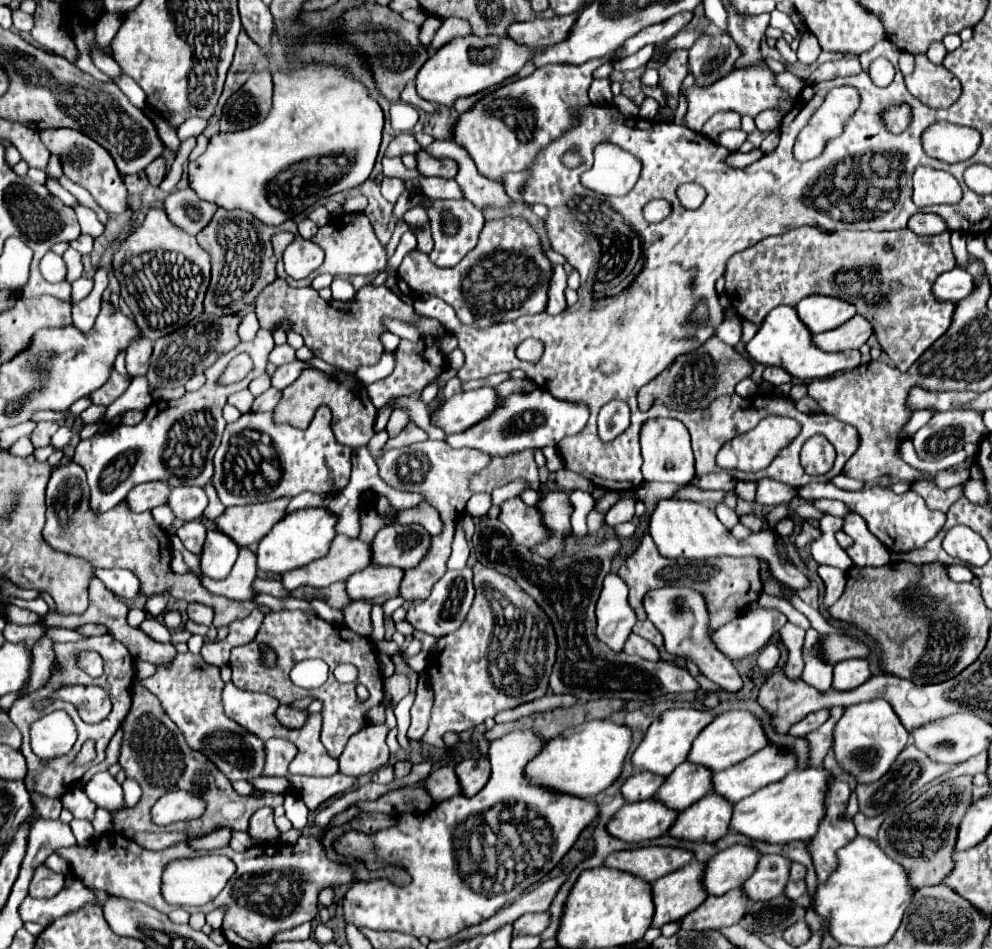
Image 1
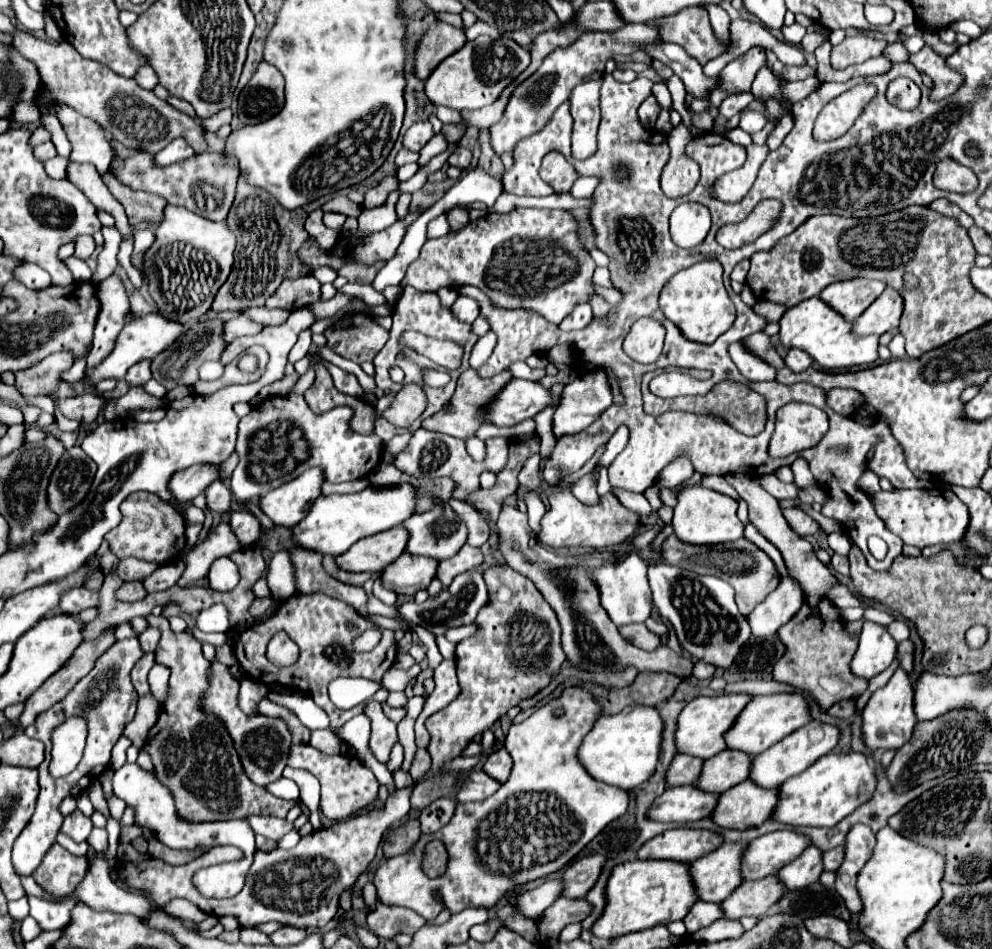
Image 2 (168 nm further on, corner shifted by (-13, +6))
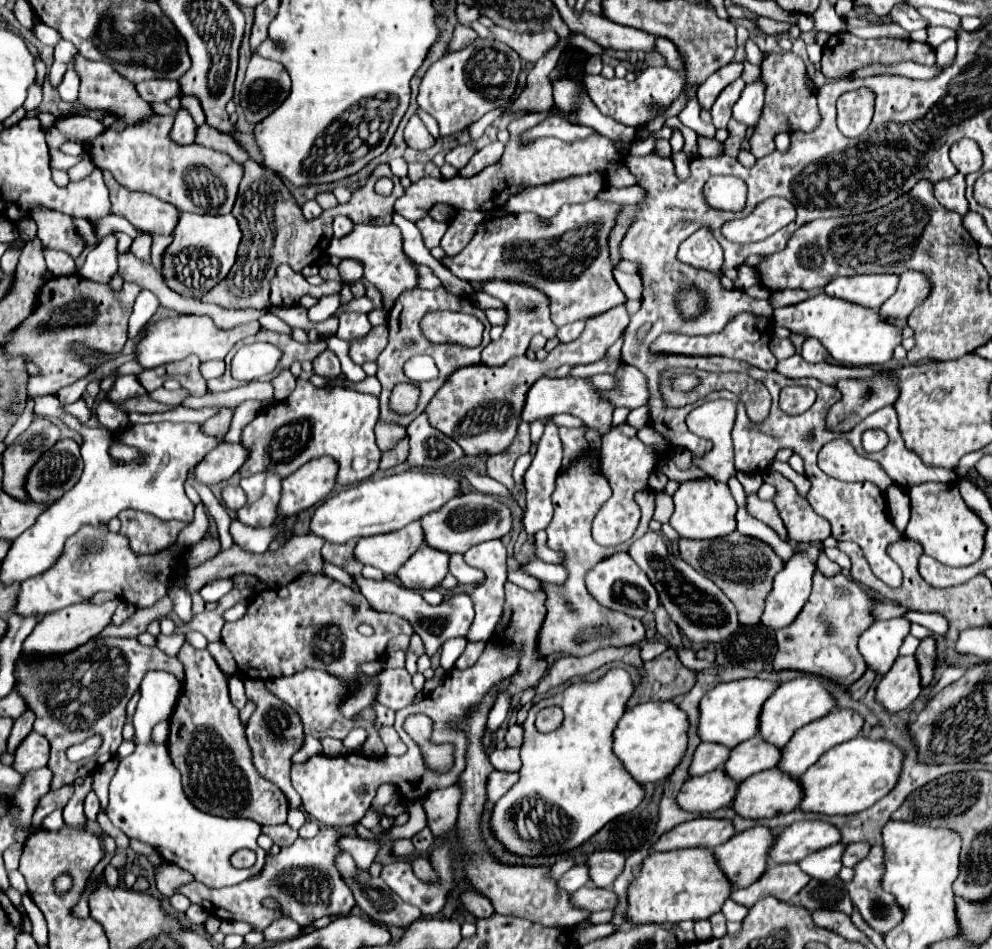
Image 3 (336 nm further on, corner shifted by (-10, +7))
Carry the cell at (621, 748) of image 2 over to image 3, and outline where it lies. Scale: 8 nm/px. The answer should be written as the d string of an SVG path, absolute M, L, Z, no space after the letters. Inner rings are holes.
M646 702L628 708L612 732L612 752L622 762L624 770L638 782L664 780L682 760L686 750L686 714L674 702Z

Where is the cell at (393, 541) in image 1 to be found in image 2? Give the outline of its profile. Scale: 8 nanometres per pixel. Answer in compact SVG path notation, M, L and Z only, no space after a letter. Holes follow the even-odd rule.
M449 505L413 515L403 527L411 533L407 551L435 559L453 557L467 543L469 535L463 519Z

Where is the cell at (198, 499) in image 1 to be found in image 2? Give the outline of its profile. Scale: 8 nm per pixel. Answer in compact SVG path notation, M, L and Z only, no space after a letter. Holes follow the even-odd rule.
M215 481L213 485L209 485L205 495L207 495L207 507L213 511L221 511L221 513L229 511L235 501L229 485L223 481Z

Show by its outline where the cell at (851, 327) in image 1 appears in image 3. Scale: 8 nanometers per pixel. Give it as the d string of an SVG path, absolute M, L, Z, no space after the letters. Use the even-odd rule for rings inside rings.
M908 270L900 276L900 284L898 290L882 304L880 308L880 318L882 320L906 320L910 316L910 312L922 304L922 300L928 296L930 286L928 280L924 278L924 274Z

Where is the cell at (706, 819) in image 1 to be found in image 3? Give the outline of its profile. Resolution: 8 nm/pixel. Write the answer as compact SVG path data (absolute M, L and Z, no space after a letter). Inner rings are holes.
M776 768L758 772L740 782L732 808L742 818L762 820L796 810L800 804L800 784Z

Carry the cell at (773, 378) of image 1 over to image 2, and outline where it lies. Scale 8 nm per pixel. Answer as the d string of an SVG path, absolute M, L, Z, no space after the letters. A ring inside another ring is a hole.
M789 349L787 357L785 357L785 365L787 365L791 371L801 373L801 371L805 371L807 367L813 365L813 359L811 359L811 355L807 355L807 353L801 351L801 349Z

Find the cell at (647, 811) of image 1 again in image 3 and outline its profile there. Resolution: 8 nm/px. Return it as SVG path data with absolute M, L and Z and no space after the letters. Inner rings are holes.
M722 768L704 776L688 778L676 798L676 804L686 812L710 814L718 808L730 806L738 784L724 774Z

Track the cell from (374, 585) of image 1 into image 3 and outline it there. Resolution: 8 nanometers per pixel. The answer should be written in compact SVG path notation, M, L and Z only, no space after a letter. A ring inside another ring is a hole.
M424 544L398 568L396 576L404 588L436 588L448 574L448 556L450 554Z

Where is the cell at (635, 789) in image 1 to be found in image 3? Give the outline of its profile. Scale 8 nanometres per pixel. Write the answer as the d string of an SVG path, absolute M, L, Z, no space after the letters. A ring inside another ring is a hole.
M700 744L696 750L694 750L694 756L692 756L692 762L690 762L690 768L688 768L688 774L690 776L702 776L702 774L708 774L716 768L722 768L724 766L724 760L728 758L728 748L722 748L720 744Z

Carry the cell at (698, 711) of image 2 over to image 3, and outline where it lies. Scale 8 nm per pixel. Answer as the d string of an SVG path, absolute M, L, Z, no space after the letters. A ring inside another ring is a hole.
M746 678L746 680L734 680L728 684L718 684L712 688L702 700L700 700L700 720L696 734L702 742L722 744L726 748L734 748L736 744L752 738L758 734L758 714L764 704L764 700L778 688L776 682L758 680L758 678Z

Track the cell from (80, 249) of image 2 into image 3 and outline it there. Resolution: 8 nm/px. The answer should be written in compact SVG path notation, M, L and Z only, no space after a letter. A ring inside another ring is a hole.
M36 208L32 216L38 224L38 238L46 248L68 252L74 260L84 252L84 238L78 236L72 218L60 212L48 212L46 208Z

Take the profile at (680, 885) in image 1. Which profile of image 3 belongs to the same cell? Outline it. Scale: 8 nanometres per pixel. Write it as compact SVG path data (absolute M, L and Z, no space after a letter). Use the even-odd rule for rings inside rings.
M754 826L734 834L728 842L714 850L716 864L736 888L746 888L756 882L768 868L768 848L772 846L774 832L764 826Z

